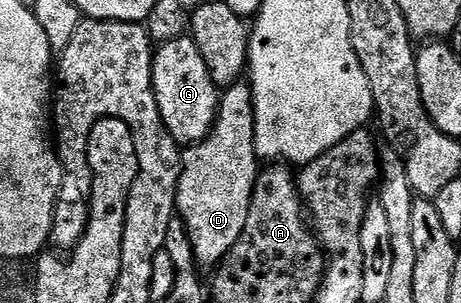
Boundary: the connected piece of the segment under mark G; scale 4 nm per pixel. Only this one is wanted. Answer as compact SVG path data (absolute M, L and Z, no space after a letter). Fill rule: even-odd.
M191 36L162 42L155 47L152 55L152 87L158 100L158 112L162 112L162 120L177 144L187 148L208 137L216 125L221 91L214 84L210 68L206 68L206 60L202 60L202 52L198 52L198 44L194 44Z

